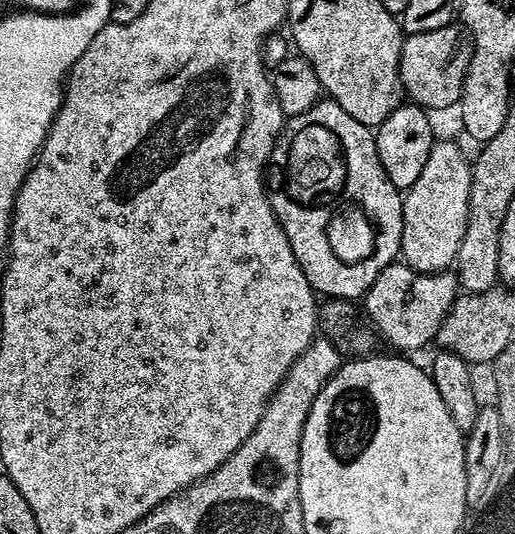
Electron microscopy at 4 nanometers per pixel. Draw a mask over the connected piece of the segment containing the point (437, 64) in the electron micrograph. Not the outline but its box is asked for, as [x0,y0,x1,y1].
[400,24,472,111]

